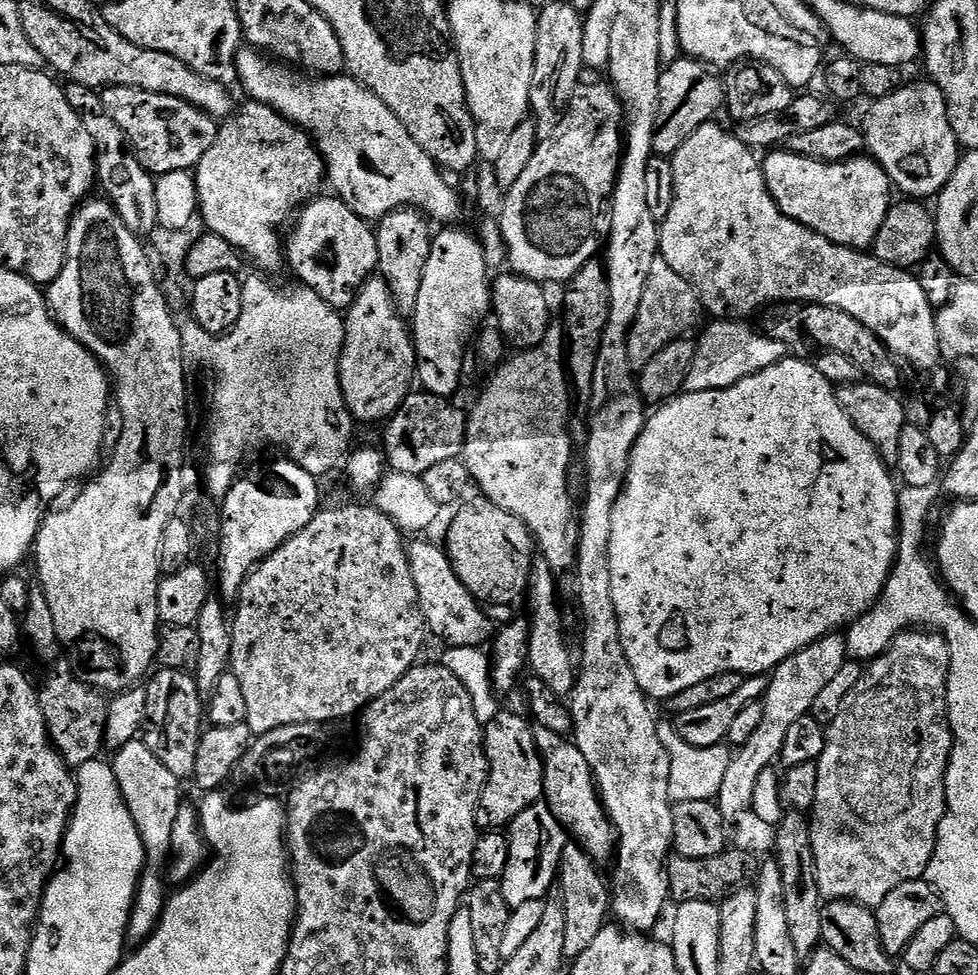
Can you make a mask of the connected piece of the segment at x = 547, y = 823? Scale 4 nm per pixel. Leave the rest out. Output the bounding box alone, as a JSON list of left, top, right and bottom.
[499,802,566,909]

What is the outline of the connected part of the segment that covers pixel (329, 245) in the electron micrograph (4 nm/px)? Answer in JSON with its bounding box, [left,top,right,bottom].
[286,194,380,310]

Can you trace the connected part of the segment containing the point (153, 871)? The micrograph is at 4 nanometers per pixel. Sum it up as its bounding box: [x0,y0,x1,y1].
[112,738,182,946]

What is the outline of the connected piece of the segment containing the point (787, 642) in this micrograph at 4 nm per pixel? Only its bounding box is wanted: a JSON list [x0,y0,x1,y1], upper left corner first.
[610,358,900,702]

